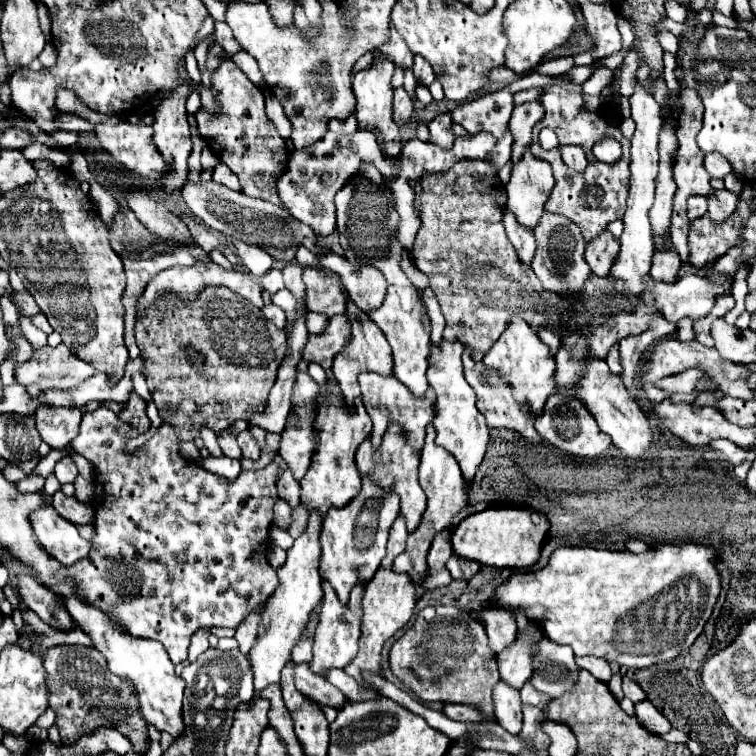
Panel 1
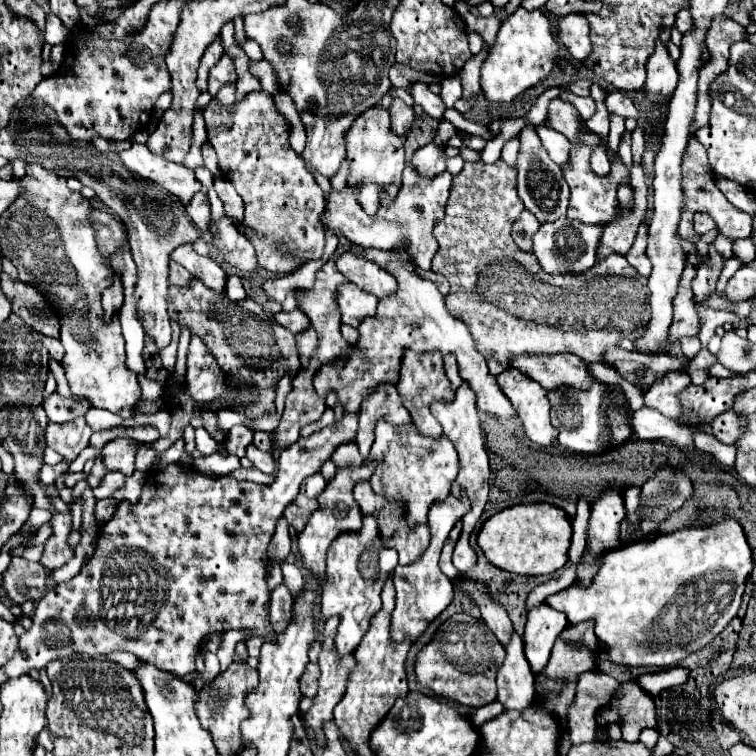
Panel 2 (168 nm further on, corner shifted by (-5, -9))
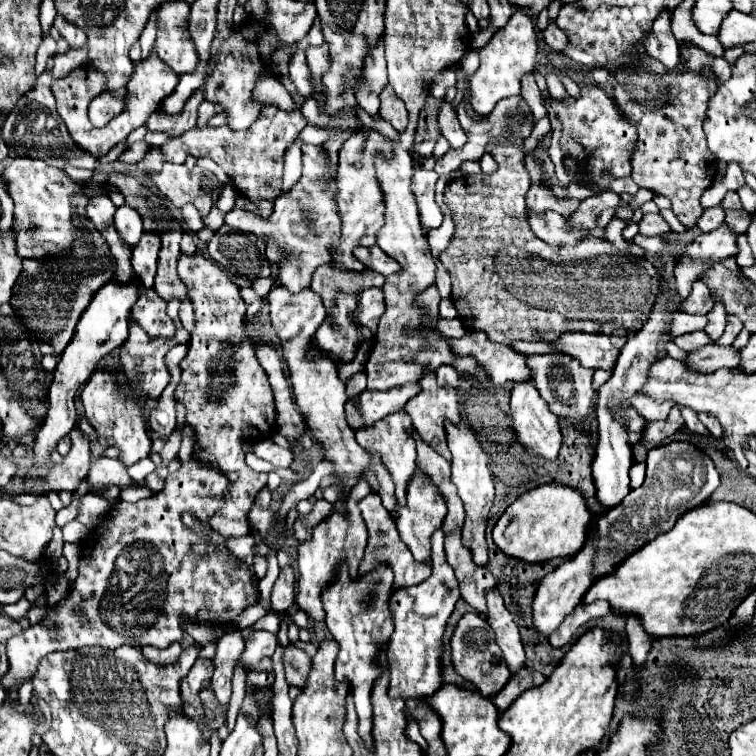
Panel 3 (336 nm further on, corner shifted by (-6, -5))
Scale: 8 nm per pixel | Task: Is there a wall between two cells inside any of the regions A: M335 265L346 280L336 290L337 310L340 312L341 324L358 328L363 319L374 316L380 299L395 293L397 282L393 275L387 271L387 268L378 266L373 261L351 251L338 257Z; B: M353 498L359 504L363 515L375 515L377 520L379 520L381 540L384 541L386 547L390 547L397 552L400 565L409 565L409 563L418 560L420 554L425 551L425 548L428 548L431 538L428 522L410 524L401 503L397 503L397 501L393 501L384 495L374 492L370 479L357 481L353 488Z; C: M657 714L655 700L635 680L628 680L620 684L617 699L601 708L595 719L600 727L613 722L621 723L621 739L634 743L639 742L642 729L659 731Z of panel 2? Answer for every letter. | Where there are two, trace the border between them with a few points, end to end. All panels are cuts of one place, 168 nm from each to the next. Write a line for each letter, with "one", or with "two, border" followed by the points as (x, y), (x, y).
A: two, border (346, 281), (351, 281), (363, 290), (370, 292), (378, 300)
B: one
C: one

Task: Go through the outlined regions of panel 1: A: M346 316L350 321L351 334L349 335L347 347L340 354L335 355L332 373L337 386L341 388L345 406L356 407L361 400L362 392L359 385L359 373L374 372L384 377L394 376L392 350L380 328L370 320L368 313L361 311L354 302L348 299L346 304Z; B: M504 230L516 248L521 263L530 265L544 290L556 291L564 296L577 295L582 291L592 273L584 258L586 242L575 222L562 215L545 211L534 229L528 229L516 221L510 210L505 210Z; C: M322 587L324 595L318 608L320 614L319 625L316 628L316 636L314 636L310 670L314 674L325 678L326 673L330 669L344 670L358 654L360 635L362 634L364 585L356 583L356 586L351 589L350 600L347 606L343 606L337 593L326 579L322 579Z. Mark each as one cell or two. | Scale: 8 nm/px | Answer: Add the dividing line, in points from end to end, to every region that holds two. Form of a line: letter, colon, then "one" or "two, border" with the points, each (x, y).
A: one
B: two, border (533, 229), (535, 250), (530, 264)
C: one

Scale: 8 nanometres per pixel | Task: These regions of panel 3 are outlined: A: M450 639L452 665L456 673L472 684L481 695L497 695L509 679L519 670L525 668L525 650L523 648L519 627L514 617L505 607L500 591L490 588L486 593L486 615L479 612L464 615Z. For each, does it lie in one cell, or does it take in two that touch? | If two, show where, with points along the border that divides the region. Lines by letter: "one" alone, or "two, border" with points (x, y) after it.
A: two, border (484, 616), (494, 634), (496, 645), (513, 674)

